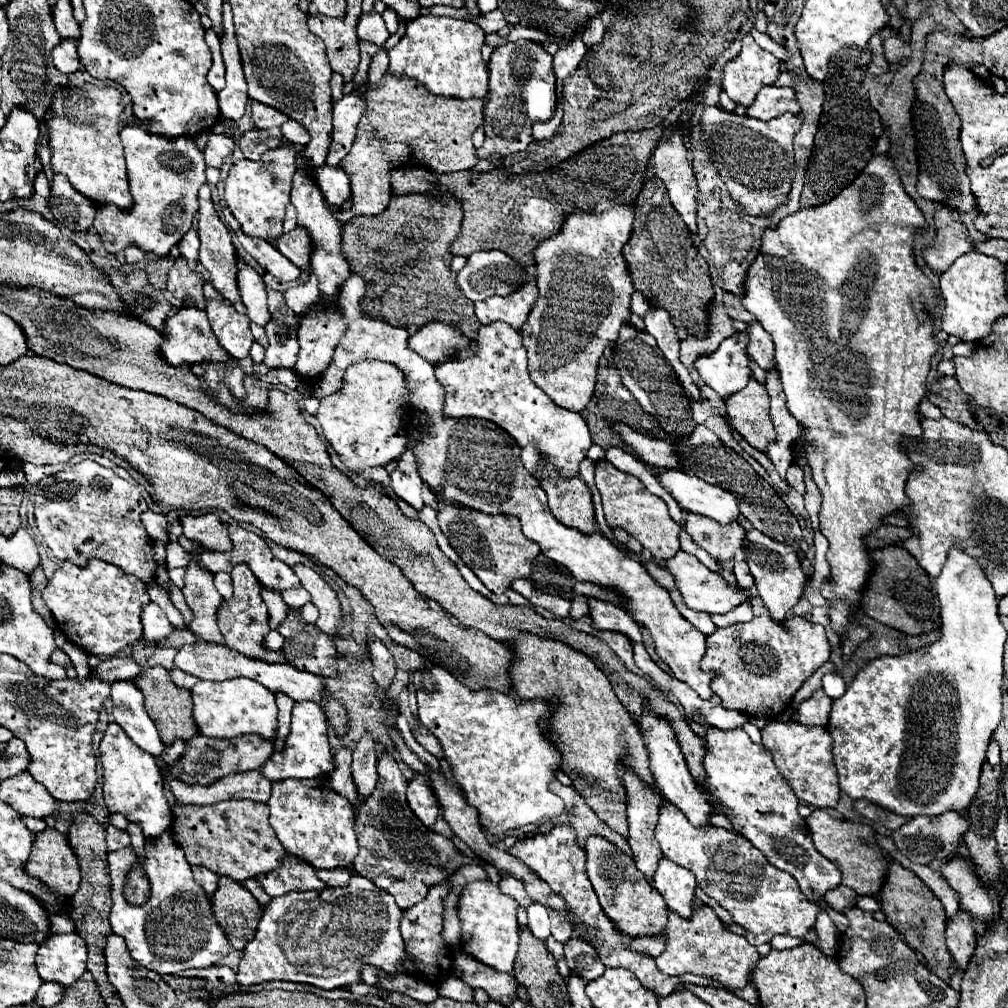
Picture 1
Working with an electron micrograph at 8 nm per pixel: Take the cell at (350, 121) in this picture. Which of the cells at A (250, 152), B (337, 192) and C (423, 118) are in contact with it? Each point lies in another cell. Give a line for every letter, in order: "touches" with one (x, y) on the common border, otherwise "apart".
A: apart
B: touches (331, 166)
C: touches (357, 124)

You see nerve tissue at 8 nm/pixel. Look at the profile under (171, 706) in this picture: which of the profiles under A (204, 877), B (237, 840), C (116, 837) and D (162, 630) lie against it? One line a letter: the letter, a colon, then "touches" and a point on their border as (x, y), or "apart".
A: apart
B: apart
C: apart
D: apart

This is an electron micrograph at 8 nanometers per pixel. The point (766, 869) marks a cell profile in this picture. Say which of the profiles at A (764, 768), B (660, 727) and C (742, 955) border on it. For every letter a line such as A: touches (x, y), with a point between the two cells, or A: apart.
A: touches (780, 869)
B: touches (685, 816)
C: touches (748, 942)

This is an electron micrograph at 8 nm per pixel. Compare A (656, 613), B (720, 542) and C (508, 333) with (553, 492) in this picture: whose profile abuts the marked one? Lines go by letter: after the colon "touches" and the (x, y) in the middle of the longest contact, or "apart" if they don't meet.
A: touches (557, 518)
B: apart
C: touches (568, 478)

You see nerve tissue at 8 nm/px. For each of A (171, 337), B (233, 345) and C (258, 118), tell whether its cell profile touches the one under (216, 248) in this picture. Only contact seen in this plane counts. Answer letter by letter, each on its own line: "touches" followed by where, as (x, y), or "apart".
A: apart
B: touches (226, 299)
C: apart

